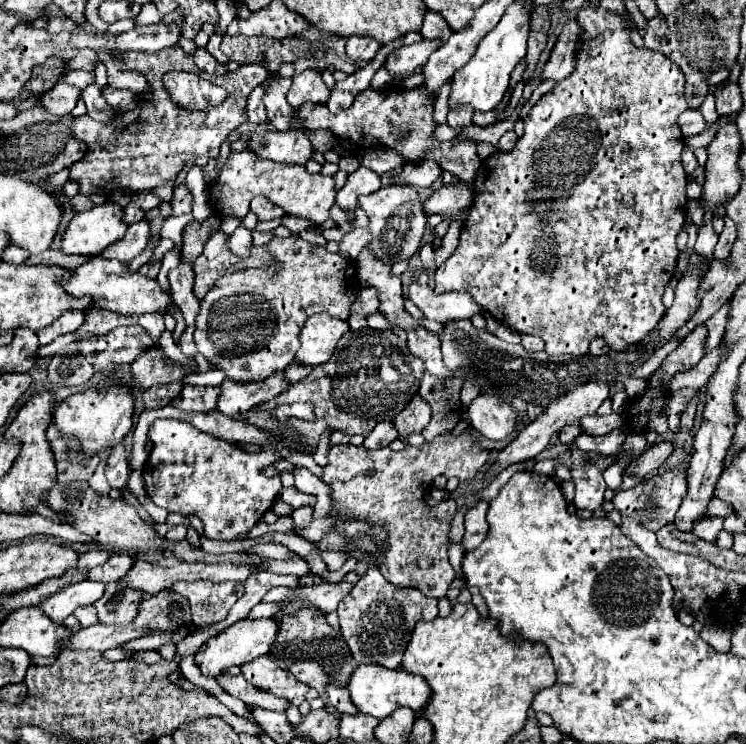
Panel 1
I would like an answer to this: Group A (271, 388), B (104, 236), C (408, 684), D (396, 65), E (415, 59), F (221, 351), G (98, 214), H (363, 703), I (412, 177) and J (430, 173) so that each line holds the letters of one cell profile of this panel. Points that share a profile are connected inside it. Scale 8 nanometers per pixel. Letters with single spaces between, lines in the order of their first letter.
A
B G
C H
D E
F
I J

